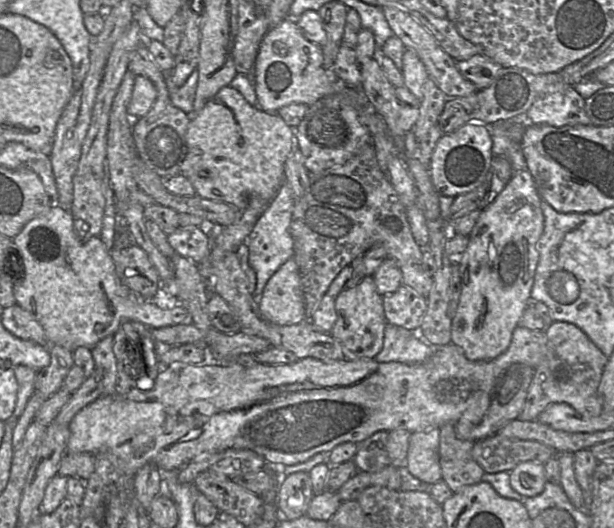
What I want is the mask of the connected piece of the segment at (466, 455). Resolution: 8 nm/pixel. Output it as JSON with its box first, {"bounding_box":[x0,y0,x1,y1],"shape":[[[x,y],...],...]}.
{"bounding_box":[440,423,484,492],"shape":[[[455,423],[440,427],[440,466],[442,480],[453,492],[482,481],[484,469],[473,459],[474,441],[456,436]]]}

